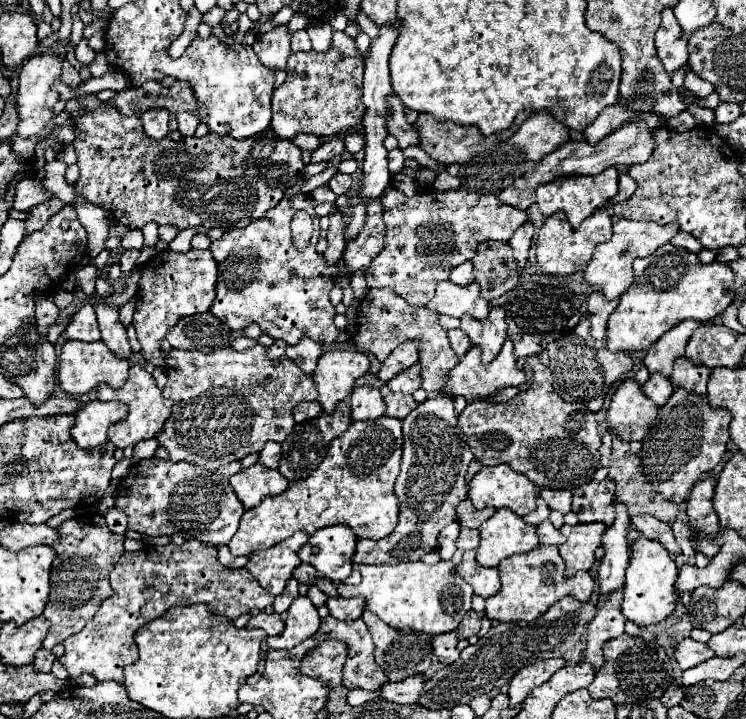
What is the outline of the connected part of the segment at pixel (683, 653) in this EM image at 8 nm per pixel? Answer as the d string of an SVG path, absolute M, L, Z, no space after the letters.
M685 638L685 640L677 646L677 650L675 650L675 658L677 658L677 662L679 662L679 666L681 666L683 670L689 670L689 668L697 666L697 664L709 660L711 656L715 656L715 654L711 652L711 648L709 648L707 644L695 642L695 640L691 640L691 638Z

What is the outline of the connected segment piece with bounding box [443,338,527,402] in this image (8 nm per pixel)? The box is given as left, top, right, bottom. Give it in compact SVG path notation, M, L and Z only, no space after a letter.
M507 338L501 352L497 354L497 358L489 364L483 364L481 362L481 352L479 352L479 346L473 346L461 360L459 364L451 370L449 374L449 380L443 388L443 392L447 394L453 394L453 396L465 396L467 402L473 402L473 400L479 400L479 398L487 398L487 396L493 396L497 390L505 388L505 386L519 386L527 380L525 372L517 368L517 358L513 354L513 344L511 340Z

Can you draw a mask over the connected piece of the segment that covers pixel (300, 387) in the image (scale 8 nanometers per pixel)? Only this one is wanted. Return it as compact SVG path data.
M253 346L243 352L233 348L221 348L211 354L201 354L197 350L169 352L165 368L169 380L163 388L163 396L173 400L173 414L163 432L157 434L157 440L169 452L173 462L189 462L207 470L215 470L229 462L241 460L251 452L261 452L269 440L283 442L291 434L291 428L295 426L293 408L303 400L317 400L317 388L313 378L297 368L293 360L269 360L265 350L267 348L263 346Z

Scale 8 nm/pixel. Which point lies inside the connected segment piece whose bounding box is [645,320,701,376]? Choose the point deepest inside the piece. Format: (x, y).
(660, 357)

